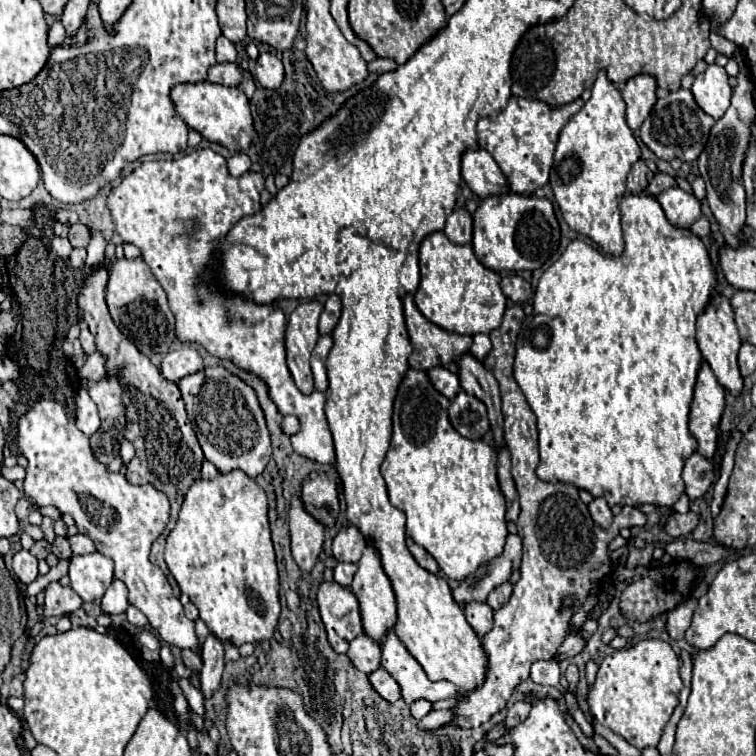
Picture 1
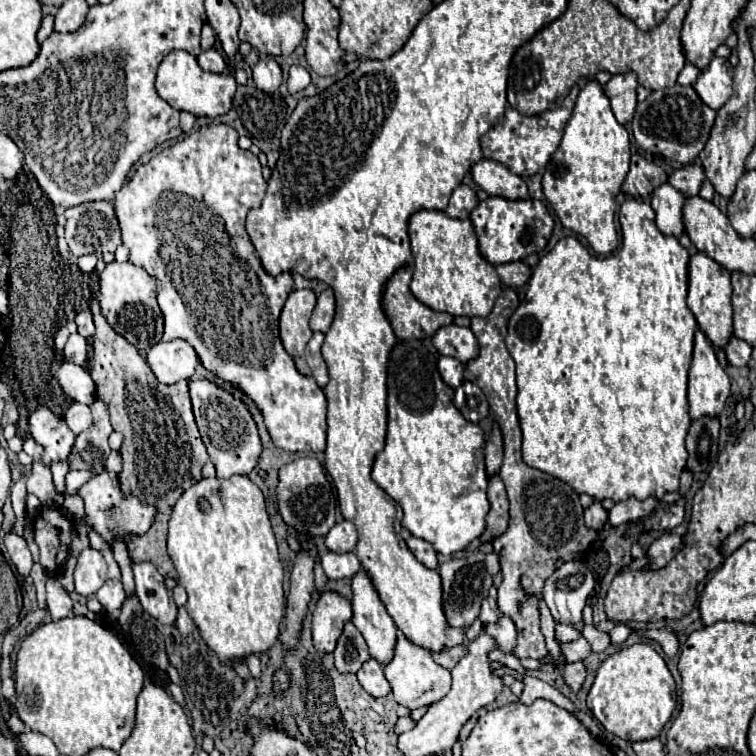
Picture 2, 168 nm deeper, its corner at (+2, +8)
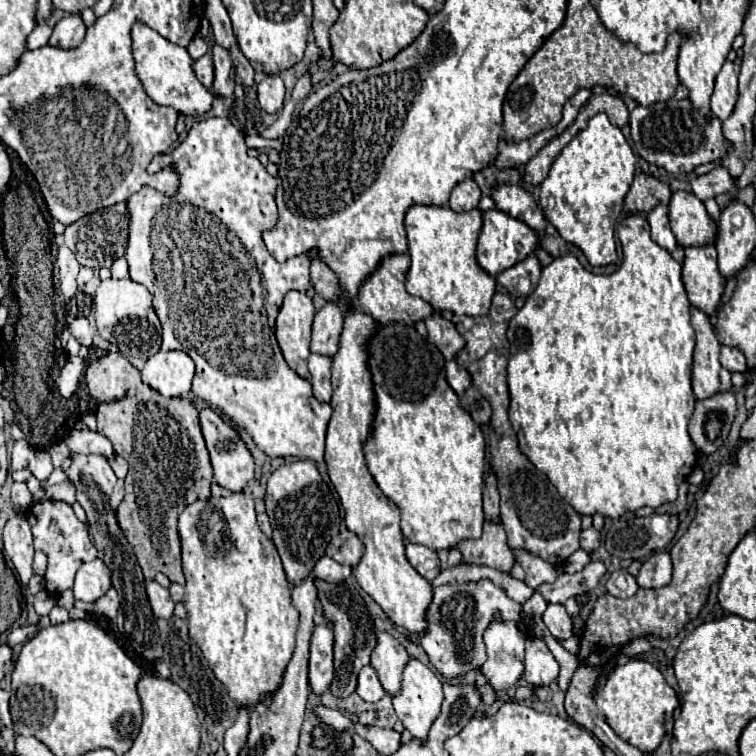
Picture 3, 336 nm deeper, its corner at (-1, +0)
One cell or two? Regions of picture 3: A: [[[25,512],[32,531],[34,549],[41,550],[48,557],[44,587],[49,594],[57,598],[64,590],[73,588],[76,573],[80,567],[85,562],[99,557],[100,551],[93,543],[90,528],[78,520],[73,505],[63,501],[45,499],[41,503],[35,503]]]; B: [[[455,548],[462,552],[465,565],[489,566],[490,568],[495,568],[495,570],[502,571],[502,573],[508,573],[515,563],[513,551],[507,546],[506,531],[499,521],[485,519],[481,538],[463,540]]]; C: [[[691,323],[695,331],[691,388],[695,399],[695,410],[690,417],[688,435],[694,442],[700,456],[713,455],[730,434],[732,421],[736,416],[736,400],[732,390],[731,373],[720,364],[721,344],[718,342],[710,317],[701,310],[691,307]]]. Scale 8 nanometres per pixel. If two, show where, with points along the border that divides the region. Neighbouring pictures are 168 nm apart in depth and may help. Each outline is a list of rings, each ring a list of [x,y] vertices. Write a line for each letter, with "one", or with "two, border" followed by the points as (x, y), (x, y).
A: one
B: one
C: two, border (730, 391), (714, 393), (697, 401)

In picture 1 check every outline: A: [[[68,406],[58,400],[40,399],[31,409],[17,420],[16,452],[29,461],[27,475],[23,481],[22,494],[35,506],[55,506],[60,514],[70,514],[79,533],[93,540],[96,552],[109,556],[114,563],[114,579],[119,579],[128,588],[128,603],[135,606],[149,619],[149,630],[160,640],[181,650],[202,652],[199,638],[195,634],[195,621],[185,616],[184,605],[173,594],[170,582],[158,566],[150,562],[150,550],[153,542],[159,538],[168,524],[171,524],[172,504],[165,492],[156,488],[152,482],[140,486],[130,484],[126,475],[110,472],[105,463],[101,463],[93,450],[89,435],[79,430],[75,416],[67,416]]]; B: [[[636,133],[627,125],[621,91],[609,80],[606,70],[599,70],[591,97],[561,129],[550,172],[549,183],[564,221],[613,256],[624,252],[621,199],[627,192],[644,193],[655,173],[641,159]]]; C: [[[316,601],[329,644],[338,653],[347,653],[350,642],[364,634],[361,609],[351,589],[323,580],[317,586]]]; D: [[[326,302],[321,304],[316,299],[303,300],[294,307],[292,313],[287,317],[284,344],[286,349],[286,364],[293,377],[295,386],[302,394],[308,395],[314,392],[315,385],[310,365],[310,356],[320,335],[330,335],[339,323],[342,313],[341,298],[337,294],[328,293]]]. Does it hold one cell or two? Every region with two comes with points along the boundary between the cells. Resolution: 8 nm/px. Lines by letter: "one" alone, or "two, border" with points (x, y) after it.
A: one
B: two, border (642, 159), (639, 159), (630, 168), (625, 178), (625, 189), (627, 191)
C: one
D: two, border (324, 305), (317, 325), (320, 334)

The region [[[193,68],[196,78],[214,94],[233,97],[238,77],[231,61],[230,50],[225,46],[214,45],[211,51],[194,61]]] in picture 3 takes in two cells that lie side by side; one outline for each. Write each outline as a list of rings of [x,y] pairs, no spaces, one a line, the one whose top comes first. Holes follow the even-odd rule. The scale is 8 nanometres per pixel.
[[[216,44],[211,49],[211,54],[215,68],[215,78],[211,90],[217,96],[233,97],[238,77],[231,61],[230,50],[227,50],[225,46]]]
[[[209,50],[209,52],[202,55],[200,58],[198,58],[198,60],[194,61],[193,68],[196,78],[202,82],[203,86],[211,89],[215,78],[215,68],[211,51]]]

